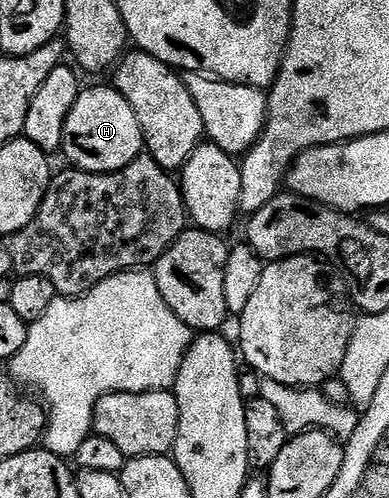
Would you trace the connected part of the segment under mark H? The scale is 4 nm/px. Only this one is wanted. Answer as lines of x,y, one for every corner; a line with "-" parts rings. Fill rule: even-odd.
110,84
84,88
73,103
73,111
65,119
62,156
67,156
72,166
86,173
112,173
121,171
144,152
141,123
133,115
133,107

